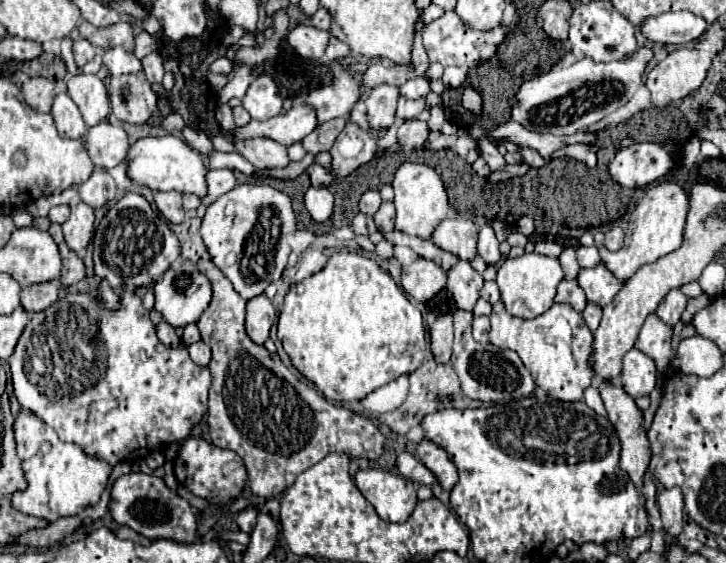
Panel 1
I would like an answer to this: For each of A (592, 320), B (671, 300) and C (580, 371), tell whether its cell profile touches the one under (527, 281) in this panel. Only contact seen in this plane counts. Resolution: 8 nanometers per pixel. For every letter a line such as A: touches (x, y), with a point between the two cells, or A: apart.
A: apart
B: apart
C: touches (524, 317)

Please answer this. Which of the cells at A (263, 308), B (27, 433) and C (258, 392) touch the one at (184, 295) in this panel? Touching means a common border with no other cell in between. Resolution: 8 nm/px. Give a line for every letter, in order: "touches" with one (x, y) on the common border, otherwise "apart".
A: apart
B: apart
C: touches (211, 289)

